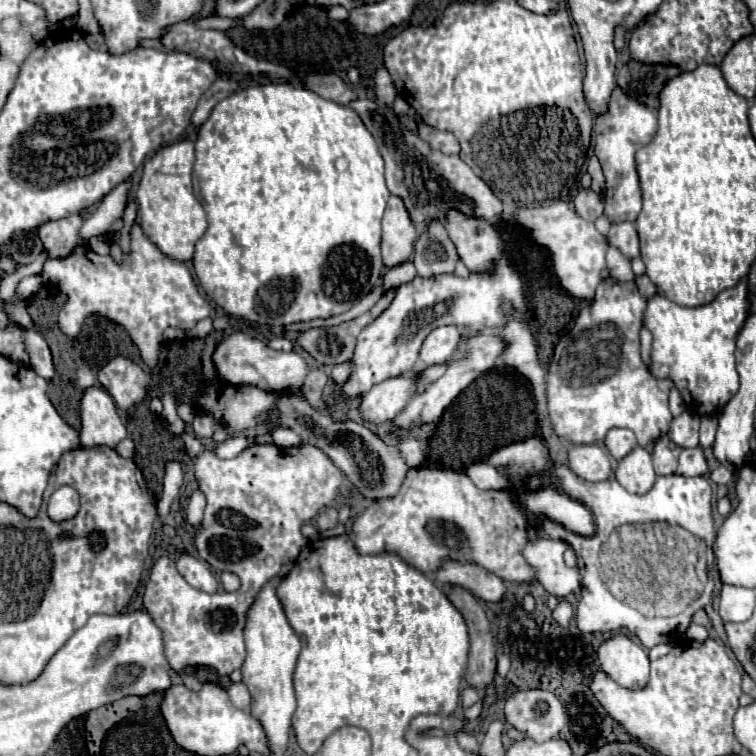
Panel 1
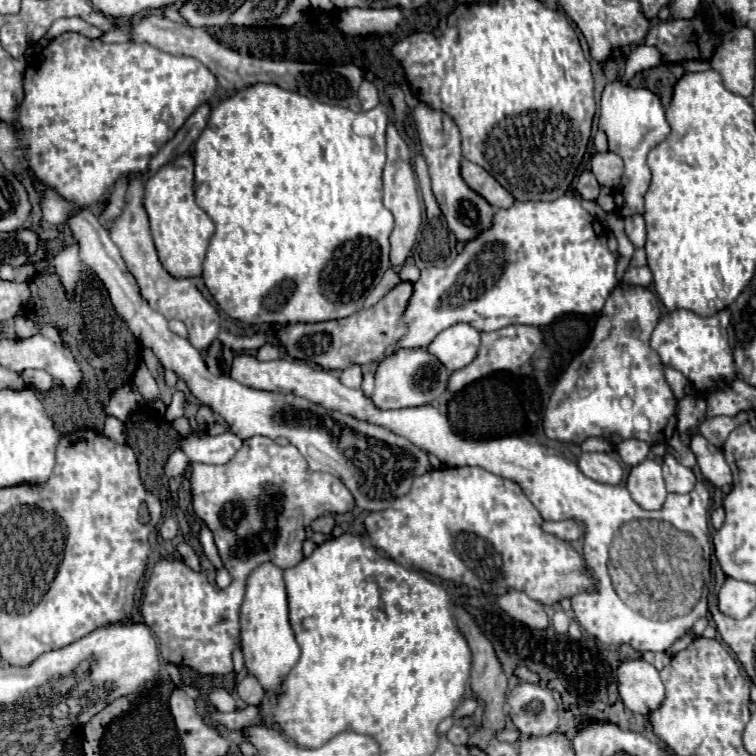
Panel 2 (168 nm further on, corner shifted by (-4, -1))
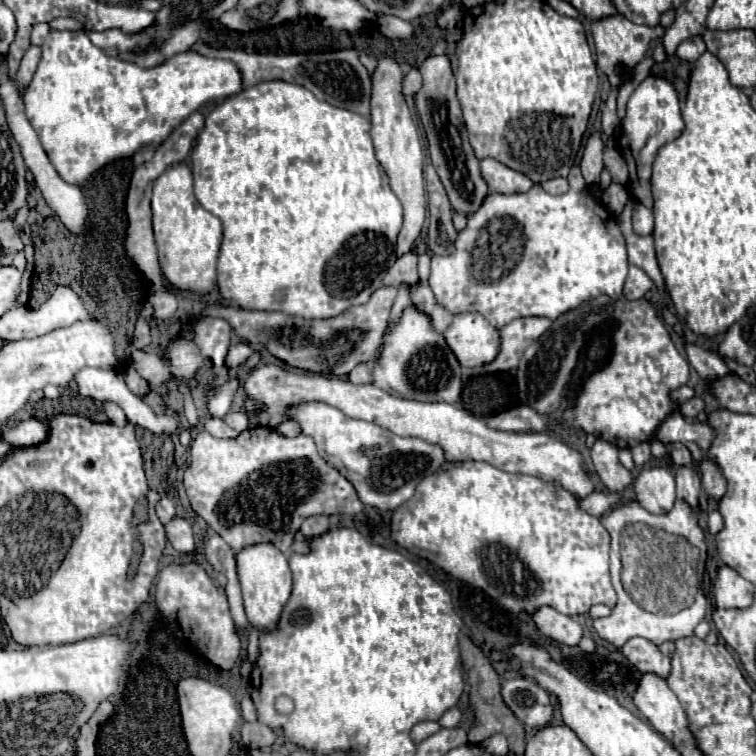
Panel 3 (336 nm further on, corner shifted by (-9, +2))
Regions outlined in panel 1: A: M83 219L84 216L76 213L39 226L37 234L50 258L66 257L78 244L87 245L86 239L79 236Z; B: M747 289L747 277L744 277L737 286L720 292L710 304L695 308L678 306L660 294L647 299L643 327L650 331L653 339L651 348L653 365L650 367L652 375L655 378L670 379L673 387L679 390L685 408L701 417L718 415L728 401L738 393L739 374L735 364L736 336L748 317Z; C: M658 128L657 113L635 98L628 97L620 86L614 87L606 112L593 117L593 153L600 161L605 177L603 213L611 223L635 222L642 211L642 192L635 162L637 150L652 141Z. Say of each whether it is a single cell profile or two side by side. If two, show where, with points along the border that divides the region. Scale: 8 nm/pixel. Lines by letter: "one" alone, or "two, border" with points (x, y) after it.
A: one
B: one
C: one

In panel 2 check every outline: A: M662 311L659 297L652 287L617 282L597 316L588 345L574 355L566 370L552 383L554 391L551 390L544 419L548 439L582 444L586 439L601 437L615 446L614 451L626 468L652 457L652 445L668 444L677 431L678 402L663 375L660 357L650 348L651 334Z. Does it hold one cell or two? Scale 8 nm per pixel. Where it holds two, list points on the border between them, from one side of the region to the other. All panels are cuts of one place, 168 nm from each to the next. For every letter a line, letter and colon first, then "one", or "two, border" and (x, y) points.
A: two, border (614, 445), (620, 440), (632, 437), (640, 438), (651, 445)

